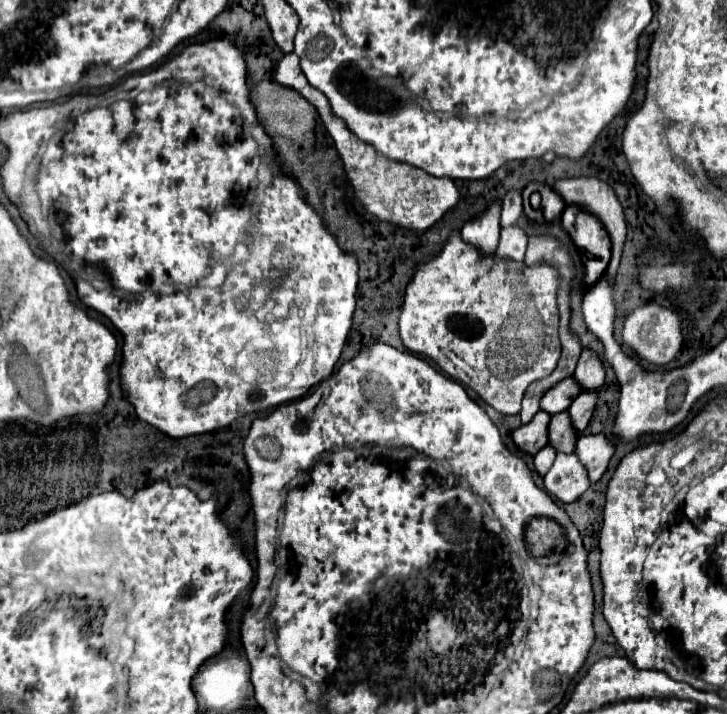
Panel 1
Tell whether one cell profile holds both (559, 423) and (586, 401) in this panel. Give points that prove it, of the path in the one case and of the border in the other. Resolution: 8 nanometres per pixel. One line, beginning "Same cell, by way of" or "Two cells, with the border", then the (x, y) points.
Two cells, with the border (568, 411), (572, 423), (572, 428), (574, 428), (576, 434), (579, 435)

